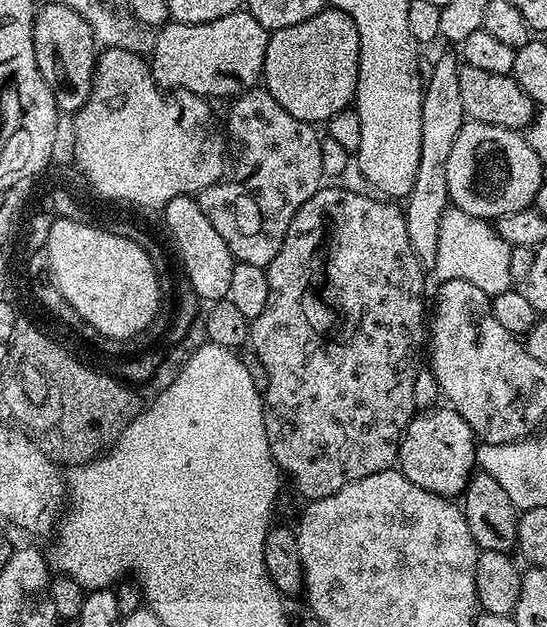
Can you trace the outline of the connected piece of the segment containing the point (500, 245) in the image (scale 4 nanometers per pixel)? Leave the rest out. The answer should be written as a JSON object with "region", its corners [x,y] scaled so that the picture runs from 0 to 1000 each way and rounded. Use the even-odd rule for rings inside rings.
{"region":[[[823,330],[803,354],[801,402],[788,423],[788,434],[801,440],[801,448],[845,447],[861,450],[867,456],[876,456],[896,475],[912,470],[916,466],[932,464],[938,447],[932,432],[934,391],[912,375],[907,362],[892,351],[878,351],[874,344],[854,341],[846,335]]]}

